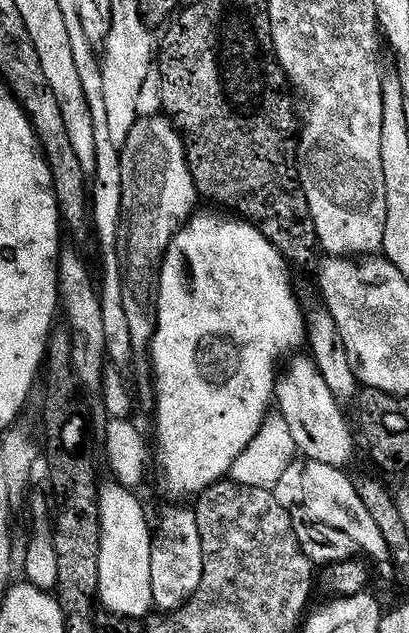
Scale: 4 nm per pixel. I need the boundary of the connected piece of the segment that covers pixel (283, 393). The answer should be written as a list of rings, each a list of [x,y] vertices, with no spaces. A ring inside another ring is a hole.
[[[314,359],[299,360],[295,364],[295,388],[276,387],[274,403],[279,403],[278,415],[285,418],[287,436],[292,440],[307,460],[325,462],[334,468],[346,469],[347,463],[355,456],[355,436],[343,417],[340,401],[325,386],[325,378],[319,373]]]

